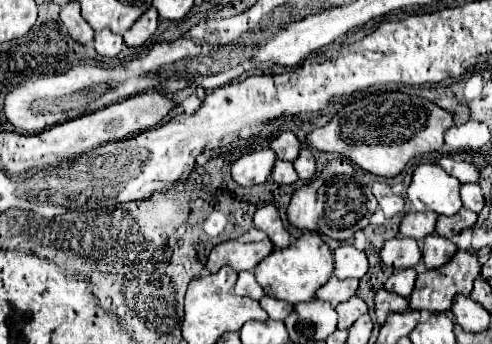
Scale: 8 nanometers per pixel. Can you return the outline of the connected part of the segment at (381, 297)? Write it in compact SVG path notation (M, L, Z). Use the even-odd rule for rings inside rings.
M380 288L374 296L374 312L376 312L376 320L384 322L386 316L390 312L406 312L408 310L408 302L406 298L394 294L394 292L386 292L384 288Z

